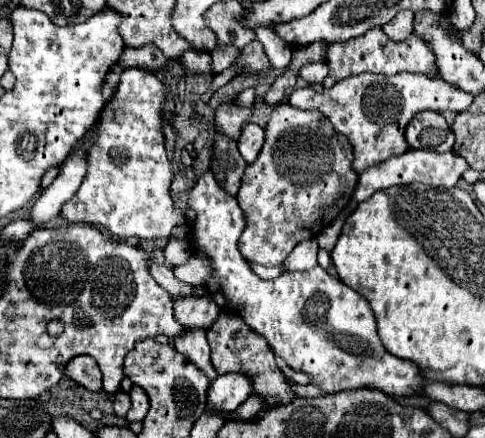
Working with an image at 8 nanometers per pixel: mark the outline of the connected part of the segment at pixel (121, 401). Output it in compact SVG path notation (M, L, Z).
M119 390L119 392L117 392L117 396L115 396L115 400L113 400L113 404L115 404L115 414L123 418L123 416L127 414L127 410L131 408L129 394L125 394L123 390Z

